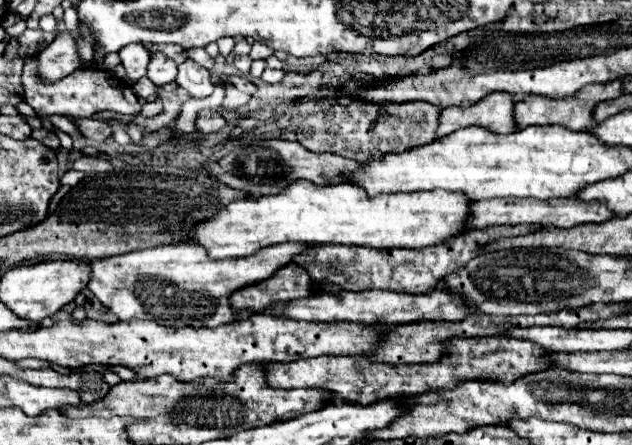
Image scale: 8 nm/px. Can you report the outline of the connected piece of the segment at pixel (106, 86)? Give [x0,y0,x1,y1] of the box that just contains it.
[23,60,141,118]

